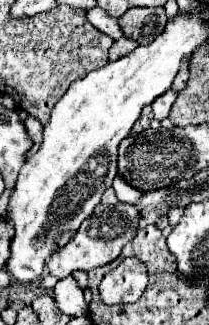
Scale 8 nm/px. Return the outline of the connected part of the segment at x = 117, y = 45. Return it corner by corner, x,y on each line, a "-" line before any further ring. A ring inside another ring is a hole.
119,38
119,40
115,40
113,42
113,46
109,48
109,60
113,62
113,60
117,60
117,58
121,58
121,56
125,56
125,54
129,54
131,50
135,50
139,44
135,42
135,40
129,40
129,38

